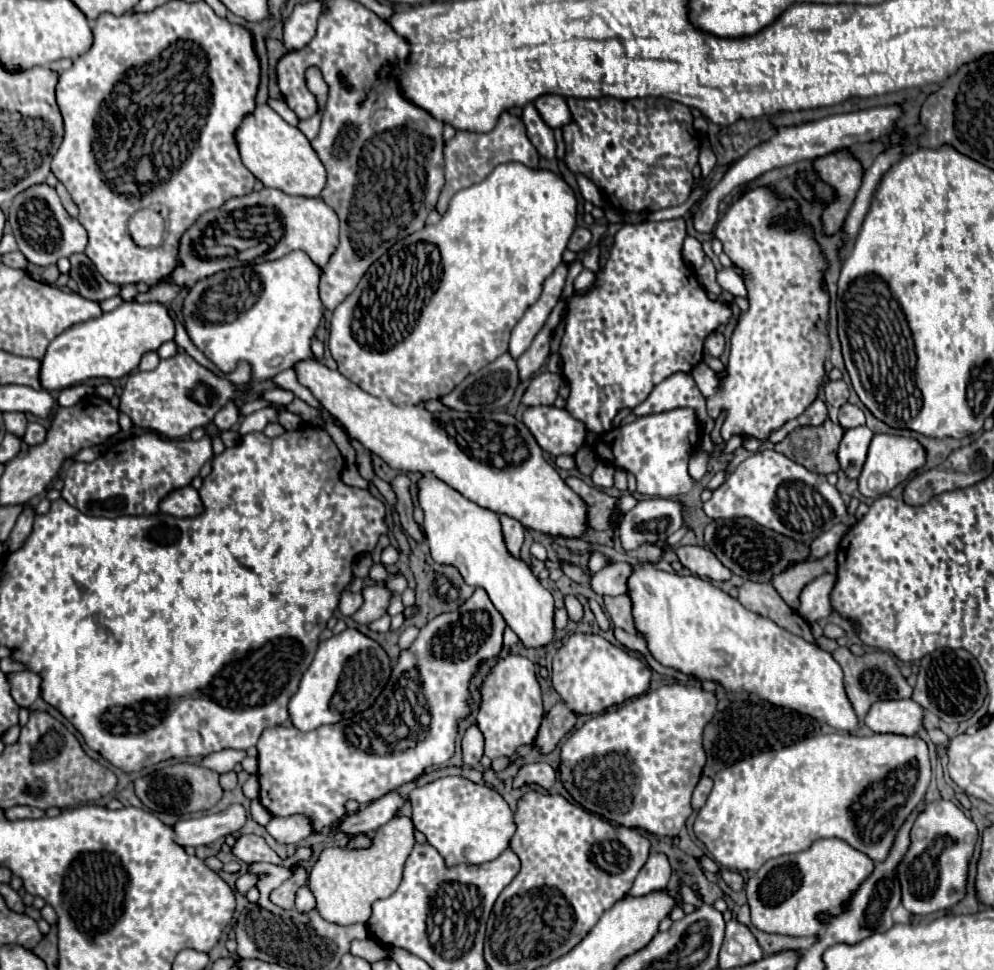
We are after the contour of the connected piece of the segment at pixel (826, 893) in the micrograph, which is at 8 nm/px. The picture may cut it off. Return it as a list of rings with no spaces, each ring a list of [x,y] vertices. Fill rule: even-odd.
[[[843,839],[815,841],[807,851],[769,859],[745,885],[751,921],[767,933],[813,937],[821,931],[817,913],[839,913],[857,885],[873,871],[873,861]]]

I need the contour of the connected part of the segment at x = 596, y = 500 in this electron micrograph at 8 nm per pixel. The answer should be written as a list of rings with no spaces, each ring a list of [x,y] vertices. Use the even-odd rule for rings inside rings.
[[[567,477],[567,485],[589,505],[589,525],[595,531],[609,531],[611,529],[611,517],[619,511],[617,509],[617,497],[611,497],[603,493],[597,487],[589,487],[579,477]]]

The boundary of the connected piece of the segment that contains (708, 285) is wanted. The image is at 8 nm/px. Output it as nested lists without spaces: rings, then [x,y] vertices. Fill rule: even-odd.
[[[705,256],[704,266],[698,271],[699,281],[706,291],[720,296],[722,290],[716,281],[716,274],[713,263]]]

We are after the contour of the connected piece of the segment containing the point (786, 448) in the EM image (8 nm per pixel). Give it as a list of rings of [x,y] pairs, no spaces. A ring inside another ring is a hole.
[[[827,419],[819,427],[801,427],[789,433],[775,451],[801,463],[805,469],[827,475],[839,471],[837,447],[843,439],[843,427]]]

